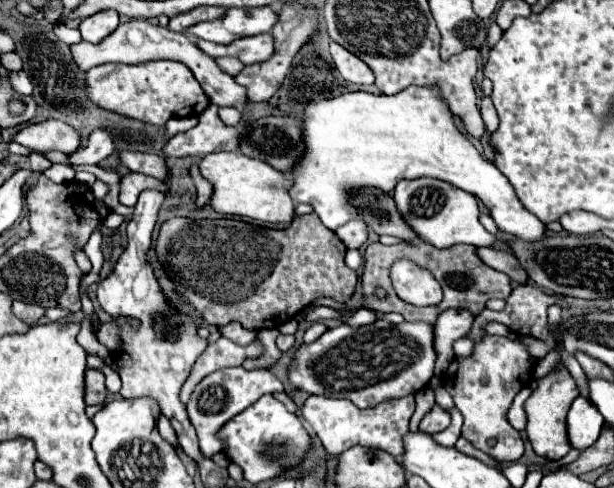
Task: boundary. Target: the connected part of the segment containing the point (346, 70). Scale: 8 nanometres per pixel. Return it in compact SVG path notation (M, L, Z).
M331 43L331 57L335 61L337 71L343 75L345 81L351 81L351 83L373 83L375 81L371 69L363 61L359 61L359 57L349 53L341 45Z

